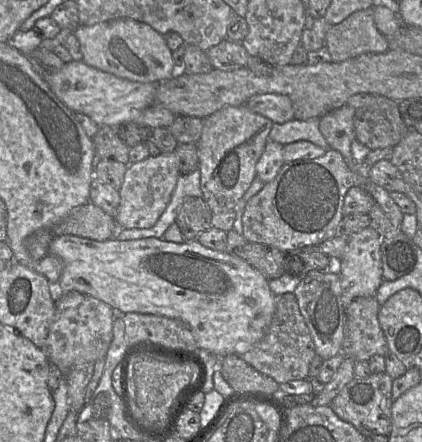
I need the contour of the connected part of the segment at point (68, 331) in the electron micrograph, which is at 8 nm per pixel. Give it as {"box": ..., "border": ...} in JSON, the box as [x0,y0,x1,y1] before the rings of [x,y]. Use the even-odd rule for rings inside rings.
{"box":[44,292,117,374],"border":[[[69,292],[59,297],[58,293],[54,319],[44,346],[49,362],[56,365],[63,374],[68,374],[76,365],[95,363],[96,360],[105,358],[112,341],[113,322],[116,317],[117,313],[114,309],[97,298],[79,292]]]}

